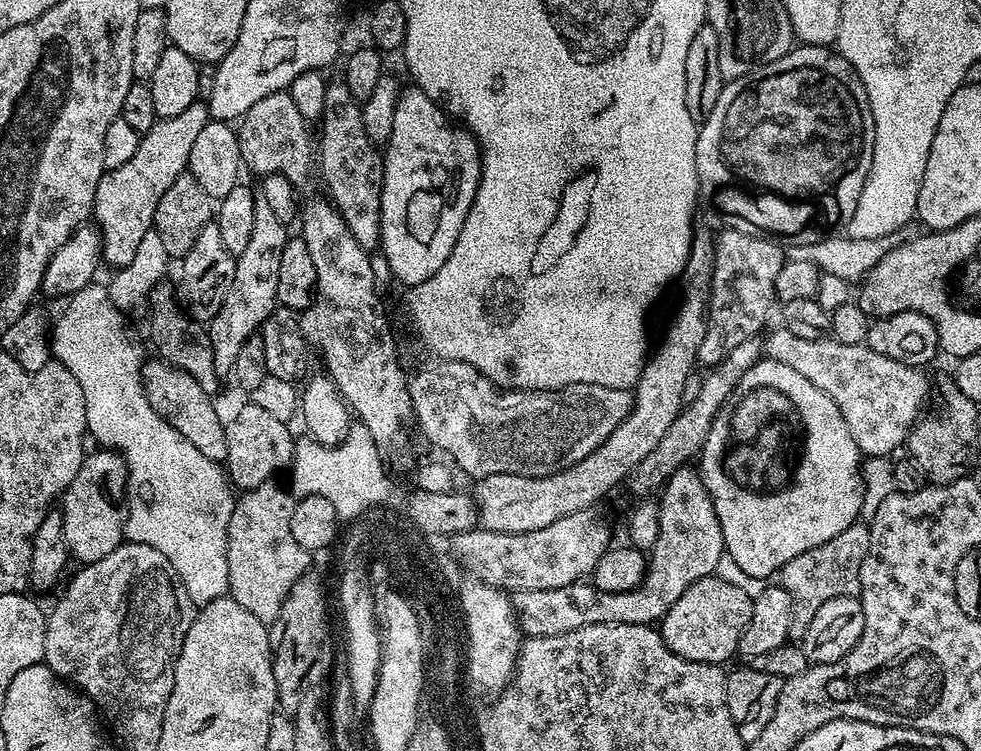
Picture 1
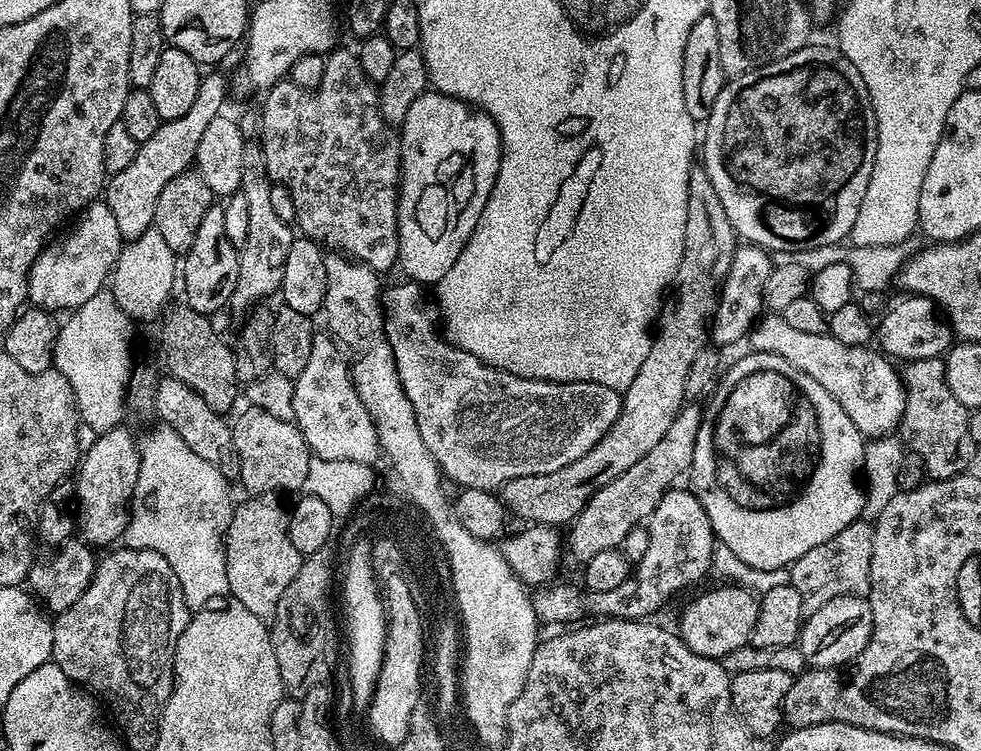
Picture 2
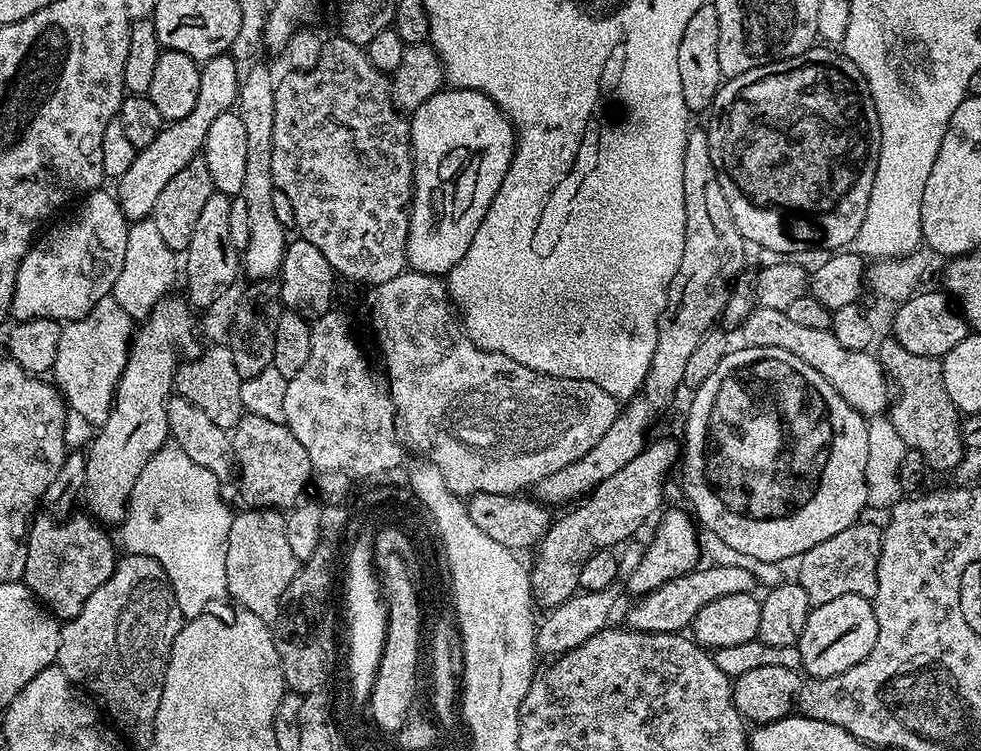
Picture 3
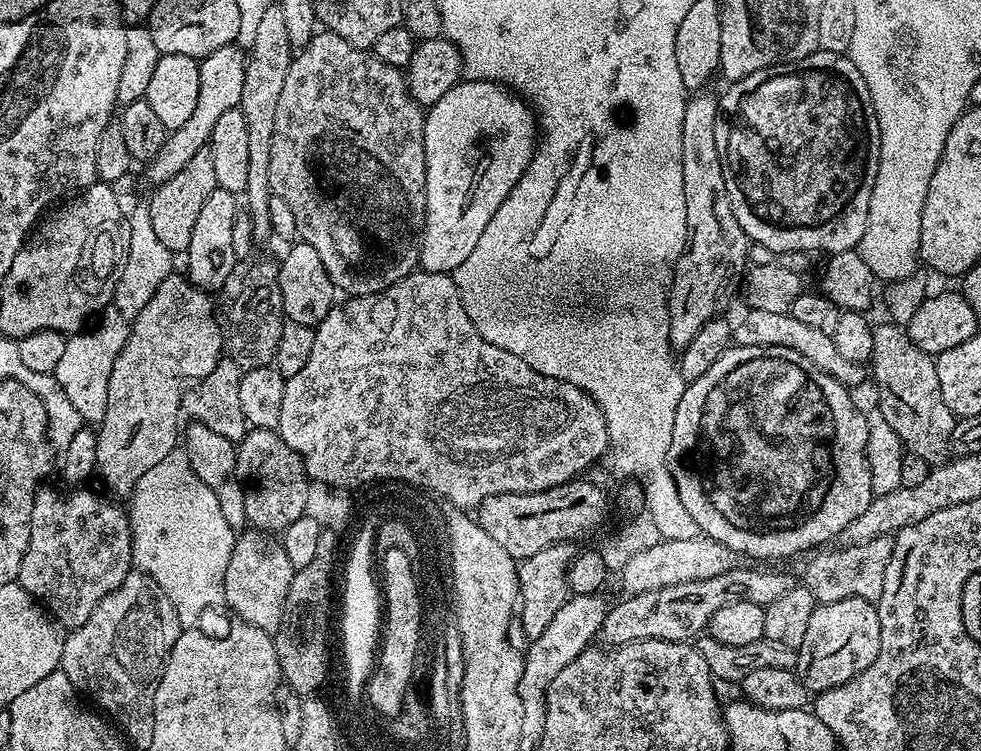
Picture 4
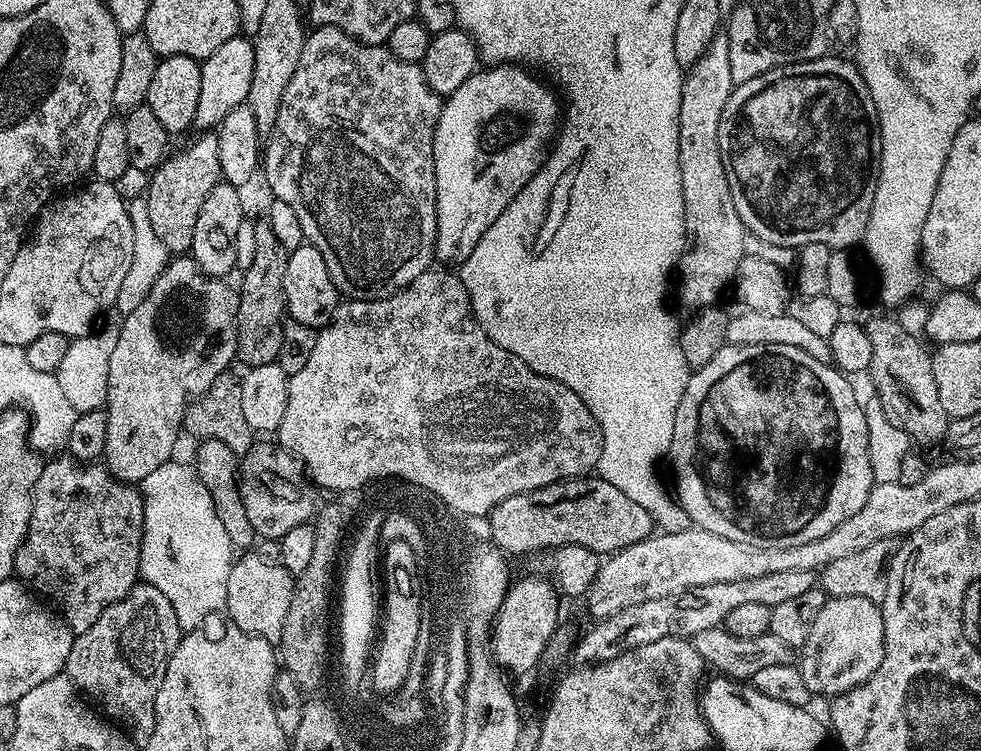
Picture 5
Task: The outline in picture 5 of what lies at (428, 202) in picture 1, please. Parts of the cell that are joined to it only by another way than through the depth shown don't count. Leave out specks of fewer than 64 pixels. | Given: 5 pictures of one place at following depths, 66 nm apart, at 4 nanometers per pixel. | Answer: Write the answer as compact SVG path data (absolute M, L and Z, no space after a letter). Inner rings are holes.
M488 66L485 69L485 72L484 69L477 70L473 76L466 78L466 82L462 82L462 86L458 86L458 90L454 90L454 94L450 94L441 103L440 117L434 130L432 157L434 158L434 178L436 179L436 260L440 262L442 260L462 262L472 253L474 246L478 246L478 238L482 238L482 234L486 234L486 230L490 230L494 218L498 218L498 214L502 214L502 210L506 210L506 206L510 206L510 202L519 194L522 186L526 186L526 182L530 182L530 178L534 178L534 174L543 166L544 158L550 151L550 145L553 143L558 125L562 120L561 97L555 91L552 93L546 85L539 84L531 76L533 73L527 67Z

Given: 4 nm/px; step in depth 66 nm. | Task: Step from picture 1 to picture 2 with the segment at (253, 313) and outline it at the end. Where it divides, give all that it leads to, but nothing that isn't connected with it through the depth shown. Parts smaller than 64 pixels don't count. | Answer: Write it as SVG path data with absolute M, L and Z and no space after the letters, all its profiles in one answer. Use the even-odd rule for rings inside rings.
M252 142L242 154L242 182L239 195L246 198L246 210L250 219L246 222L246 242L238 249L238 286L230 301L231 311L247 313L253 306L259 305L267 296L276 296L280 291L282 270L286 266L286 254L294 239L292 224L282 222L270 203L270 190L274 187L270 174L266 170L266 158L259 143Z

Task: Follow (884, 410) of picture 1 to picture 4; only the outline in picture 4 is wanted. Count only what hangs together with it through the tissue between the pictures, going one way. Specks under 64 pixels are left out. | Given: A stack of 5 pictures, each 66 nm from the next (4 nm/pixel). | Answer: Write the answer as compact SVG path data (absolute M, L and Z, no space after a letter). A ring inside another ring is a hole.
M748 308L745 316L740 321L735 321L732 338L739 346L782 346L797 352L806 362L810 362L816 368L821 368L827 376L832 376L838 383L845 386L853 386L860 380L858 365L842 358L834 350L834 342L830 336L822 334L822 330L813 330L811 326L805 326L797 322L788 312L773 314L767 310L754 310Z

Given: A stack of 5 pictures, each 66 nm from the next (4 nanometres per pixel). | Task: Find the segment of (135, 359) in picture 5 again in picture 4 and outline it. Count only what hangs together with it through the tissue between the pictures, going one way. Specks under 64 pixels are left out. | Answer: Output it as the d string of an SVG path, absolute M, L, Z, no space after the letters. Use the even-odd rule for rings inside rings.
M173 274L154 290L154 298L146 302L142 314L131 321L126 342L110 370L104 418L96 434L96 471L99 479L104 479L109 493L127 497L146 470L158 466L162 458L177 451L182 412L180 398L184 389L189 382L210 374L226 348L212 299L187 275Z

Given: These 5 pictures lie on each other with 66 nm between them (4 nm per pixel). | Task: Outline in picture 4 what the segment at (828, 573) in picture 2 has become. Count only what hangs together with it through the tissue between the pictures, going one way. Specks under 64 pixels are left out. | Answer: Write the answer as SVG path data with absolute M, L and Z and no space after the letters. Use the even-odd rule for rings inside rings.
M892 536L870 538L868 542L857 544L841 543L836 546L824 546L813 551L807 557L808 565L804 568L803 587L814 594L817 604L842 602L842 598L862 598L873 602L882 594L882 578L886 572L886 562L892 553Z

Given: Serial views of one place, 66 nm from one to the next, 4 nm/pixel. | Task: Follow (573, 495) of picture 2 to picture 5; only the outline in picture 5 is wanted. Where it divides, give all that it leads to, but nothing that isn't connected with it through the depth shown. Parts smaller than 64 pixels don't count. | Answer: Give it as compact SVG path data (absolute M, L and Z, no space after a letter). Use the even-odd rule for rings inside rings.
M717 34L710 46L706 50L706 54L702 54L702 58L698 63L687 69L684 85L682 86L682 102L680 103L680 113L678 114L678 162L680 163L680 177L682 178L682 202L684 203L684 224L688 228L688 236L690 239L686 244L686 251L680 258L678 265L678 280L680 276L680 285L675 285L674 292L680 295L680 304L684 308L692 308L691 310L699 310L701 308L707 308L715 305L716 300L724 292L724 287L731 285L736 279L736 271L738 266L742 262L742 258L745 253L743 250L744 237L746 235L746 229L742 218L738 214L738 210L734 206L734 194L730 194L730 182L726 178L726 166L722 162L722 150L720 149L720 143L718 142L718 130L720 129L720 123L722 122L722 110L726 110L726 102L730 102L730 94L732 93L734 85L730 78L730 50L728 49L728 37L724 34Z

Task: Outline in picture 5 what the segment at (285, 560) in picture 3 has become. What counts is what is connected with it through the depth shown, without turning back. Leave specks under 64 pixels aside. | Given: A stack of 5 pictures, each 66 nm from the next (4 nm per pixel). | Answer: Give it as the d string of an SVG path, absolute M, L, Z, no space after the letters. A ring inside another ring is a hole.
M244 554L244 556L235 561L228 575L226 582L226 602L224 607L229 620L233 620L238 626L238 630L242 630L251 636L261 636L273 642L279 641L282 634L282 626L286 622L288 612L290 610L290 602L292 601L292 585L294 577L286 571L275 559L263 560L260 556L248 556L252 554Z

